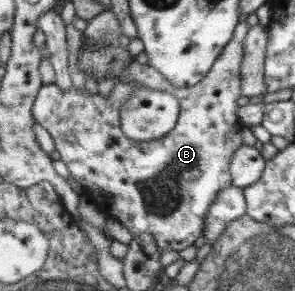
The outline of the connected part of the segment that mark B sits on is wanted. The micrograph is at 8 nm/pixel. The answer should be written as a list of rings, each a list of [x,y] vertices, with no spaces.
[[[240,21],[240,23],[234,28],[232,39],[224,46],[224,49],[220,52],[220,55],[216,58],[216,61],[212,64],[210,71],[198,82],[196,85],[190,87],[176,87],[168,81],[164,75],[159,71],[156,71],[154,67],[150,64],[140,64],[136,60],[129,63],[129,66],[125,69],[125,75],[127,79],[133,83],[133,85],[143,85],[143,87],[149,87],[150,89],[167,91],[174,95],[179,101],[179,119],[177,120],[176,126],[172,131],[169,131],[166,135],[162,136],[160,139],[153,139],[151,141],[134,141],[122,133],[121,123],[120,123],[120,108],[122,104],[131,96],[133,93],[133,87],[130,84],[123,84],[118,82],[107,98],[104,98],[101,94],[92,95],[86,88],[78,89],[72,85],[72,87],[67,91],[63,92],[58,85],[54,84],[43,84],[39,89],[37,98],[33,103],[31,109],[31,115],[34,122],[38,123],[40,126],[44,127],[46,131],[52,136],[55,143],[55,149],[61,155],[61,160],[67,165],[70,175],[75,179],[75,181],[81,185],[84,189],[84,194],[89,197],[96,206],[99,207],[100,211],[103,211],[108,218],[113,218],[122,224],[131,235],[136,235],[137,233],[149,233],[154,236],[155,244],[158,249],[163,251],[180,251],[186,249],[193,245],[194,241],[200,237],[203,233],[203,225],[205,223],[205,215],[208,213],[210,204],[217,198],[218,192],[221,189],[232,186],[232,176],[230,175],[229,165],[234,152],[243,144],[240,138],[240,131],[244,125],[238,119],[238,108],[240,107],[236,100],[242,95],[240,91],[240,70],[242,67],[243,60],[243,47],[246,34],[248,33],[249,27],[246,21]]]

